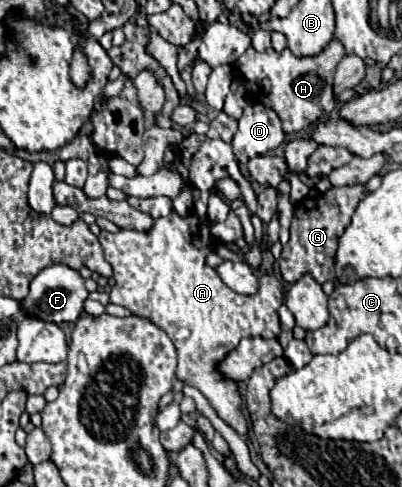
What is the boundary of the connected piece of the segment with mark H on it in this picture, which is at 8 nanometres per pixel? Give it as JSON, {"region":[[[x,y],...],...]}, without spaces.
{"region":[[[334,38],[320,54],[316,56],[294,56],[290,48],[276,52],[274,48],[268,48],[266,52],[256,52],[254,48],[248,48],[238,60],[236,60],[236,74],[248,82],[248,96],[254,102],[270,106],[282,120],[282,128],[286,134],[298,132],[314,124],[316,120],[328,116],[334,106],[336,98],[332,92],[332,78],[338,62],[346,56],[344,46]]]}

